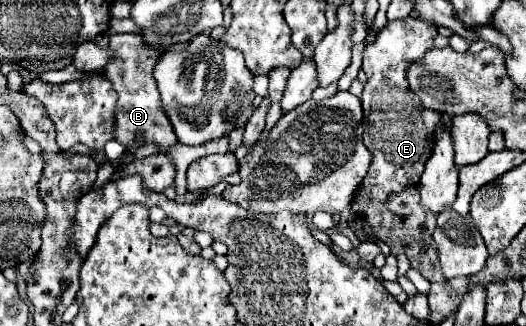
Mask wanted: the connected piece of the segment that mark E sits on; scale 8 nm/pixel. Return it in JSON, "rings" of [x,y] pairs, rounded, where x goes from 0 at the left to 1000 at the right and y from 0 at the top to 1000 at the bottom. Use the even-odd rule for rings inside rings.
{"rings":[[[774,52],[743,64],[721,95],[717,126],[690,156],[690,218],[698,224],[698,255],[686,291],[690,439],[709,475],[702,525],[683,567],[683,610],[690,629],[728,635],[743,598],[793,567],[800,525],[823,469],[831,383],[842,383],[838,353],[804,328],[797,291],[778,279],[770,218],[781,193],[797,187],[816,150],[823,150],[827,107],[831,77],[793,52]]]}

